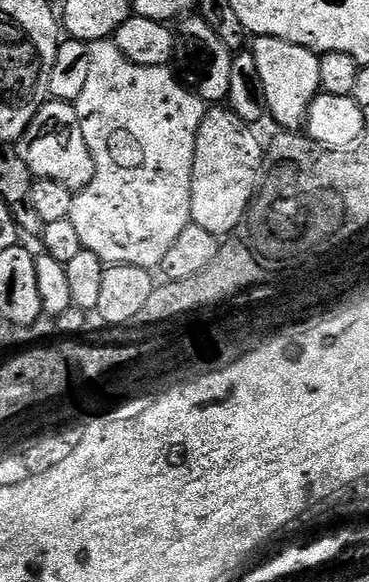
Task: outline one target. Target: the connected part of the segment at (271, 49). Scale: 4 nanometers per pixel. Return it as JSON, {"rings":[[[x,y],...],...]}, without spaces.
{"rings":[[[261,35],[249,47],[251,56],[257,61],[259,88],[263,91],[263,102],[283,129],[299,129],[307,122],[307,110],[311,102],[320,94],[319,55],[301,45],[274,39],[272,35]]]}

